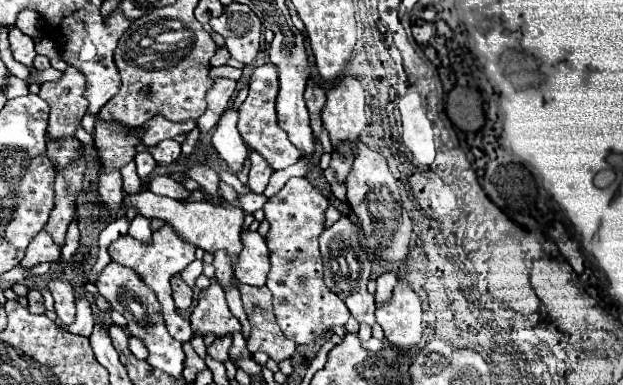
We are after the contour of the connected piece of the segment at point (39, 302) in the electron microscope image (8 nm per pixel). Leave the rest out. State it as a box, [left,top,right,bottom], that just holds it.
[27,289,45,315]

